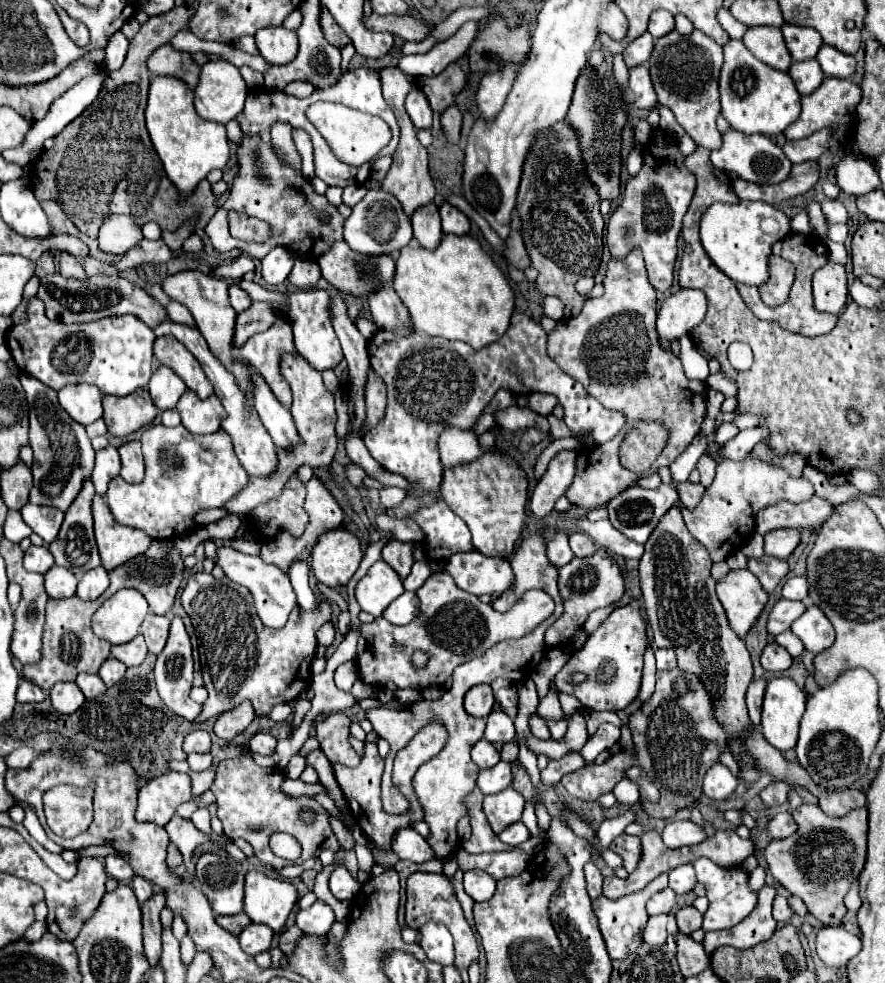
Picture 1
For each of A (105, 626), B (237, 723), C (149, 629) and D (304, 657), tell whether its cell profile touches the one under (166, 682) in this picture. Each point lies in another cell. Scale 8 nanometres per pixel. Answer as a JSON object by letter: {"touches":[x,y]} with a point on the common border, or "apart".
{"A":"apart","B":"apart","C":{"touches":[167,636]},"D":{"touches":[198,713]}}

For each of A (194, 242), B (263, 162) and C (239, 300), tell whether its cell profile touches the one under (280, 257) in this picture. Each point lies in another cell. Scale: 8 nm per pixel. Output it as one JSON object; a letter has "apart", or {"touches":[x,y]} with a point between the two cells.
{"A":"apart","B":{"touches":[279,246]},"C":"apart"}

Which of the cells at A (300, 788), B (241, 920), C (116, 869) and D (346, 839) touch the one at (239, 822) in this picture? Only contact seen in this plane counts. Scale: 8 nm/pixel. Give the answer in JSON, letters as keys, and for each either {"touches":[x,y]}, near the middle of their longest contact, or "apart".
{"A":{"touches":[292,795]},"B":"apart","C":"apart","D":{"touches":[333,831]}}

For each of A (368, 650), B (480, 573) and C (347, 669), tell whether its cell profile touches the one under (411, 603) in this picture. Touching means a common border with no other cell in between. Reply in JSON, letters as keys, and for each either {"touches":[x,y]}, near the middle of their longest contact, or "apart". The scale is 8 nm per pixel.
{"A":{"touches":[411,620]},"B":"apart","C":"apart"}

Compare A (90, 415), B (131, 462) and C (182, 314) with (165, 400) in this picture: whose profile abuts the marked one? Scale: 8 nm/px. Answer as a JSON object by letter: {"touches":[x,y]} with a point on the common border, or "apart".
{"A":"apart","B":"apart","C":"apart"}

